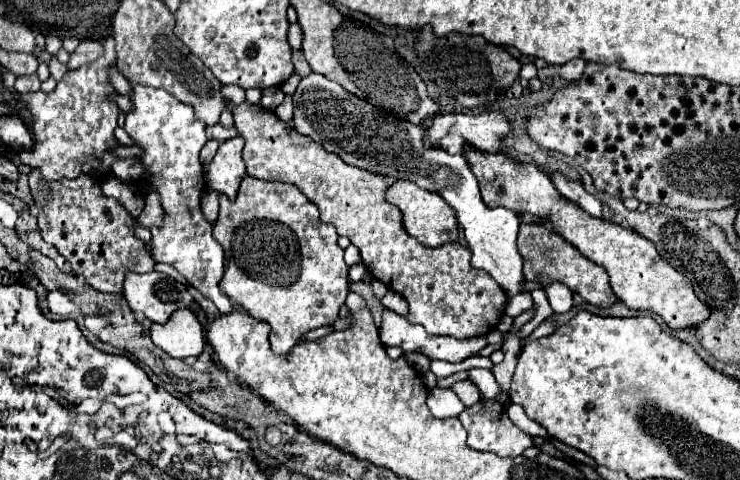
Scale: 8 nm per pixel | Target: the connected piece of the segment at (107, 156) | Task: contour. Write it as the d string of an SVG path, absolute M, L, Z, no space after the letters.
M112 34L104 41L104 55L98 61L68 71L62 81L58 81L58 87L52 93L14 93L14 99L32 117L30 129L34 139L34 147L20 151L18 157L24 165L38 167L40 173L50 181L62 177L76 179L78 175L84 175L82 167L90 163L94 167L92 175L96 179L114 177L112 165L120 161L120 157L116 157L110 149L118 145L114 129L118 127L116 121L120 115L120 107L110 99L116 95L116 89L110 83L110 71L116 61L113 38Z

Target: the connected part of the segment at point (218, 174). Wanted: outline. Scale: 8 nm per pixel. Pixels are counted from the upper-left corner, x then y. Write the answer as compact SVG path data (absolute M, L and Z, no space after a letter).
M240 135L224 141L218 153L214 155L212 163L204 167L208 185L214 191L224 193L228 199L236 197L240 181L246 175L246 167L242 161L242 147L244 147L244 139L240 139Z

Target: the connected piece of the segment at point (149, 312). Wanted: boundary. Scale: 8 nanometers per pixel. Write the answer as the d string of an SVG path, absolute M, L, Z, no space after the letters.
M128 271L122 293L134 313L140 313L146 319L162 325L176 309L192 303L192 295L186 291L184 283L178 283L176 279L156 271Z

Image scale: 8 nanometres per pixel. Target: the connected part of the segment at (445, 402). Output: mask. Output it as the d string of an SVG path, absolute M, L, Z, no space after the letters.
M436 387L428 395L428 409L432 411L434 417L448 419L448 417L460 417L460 413L464 411L464 405L450 389Z

